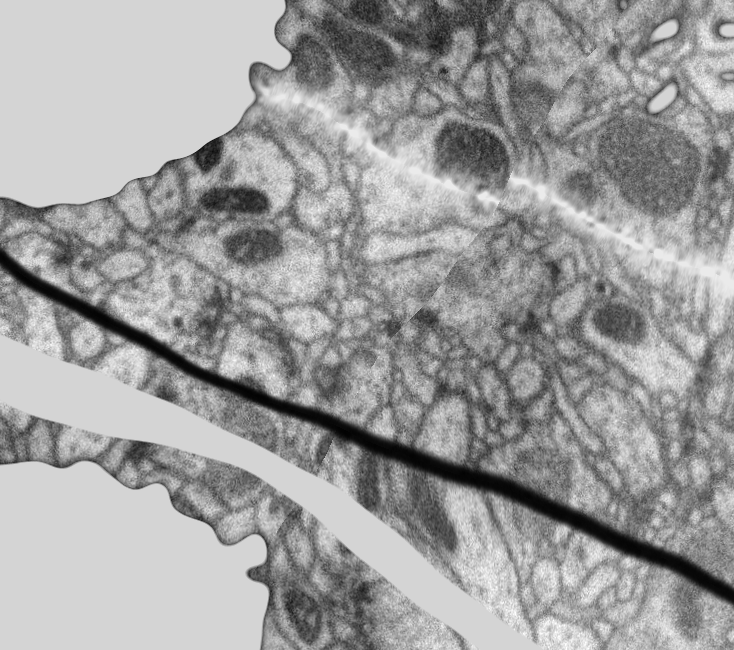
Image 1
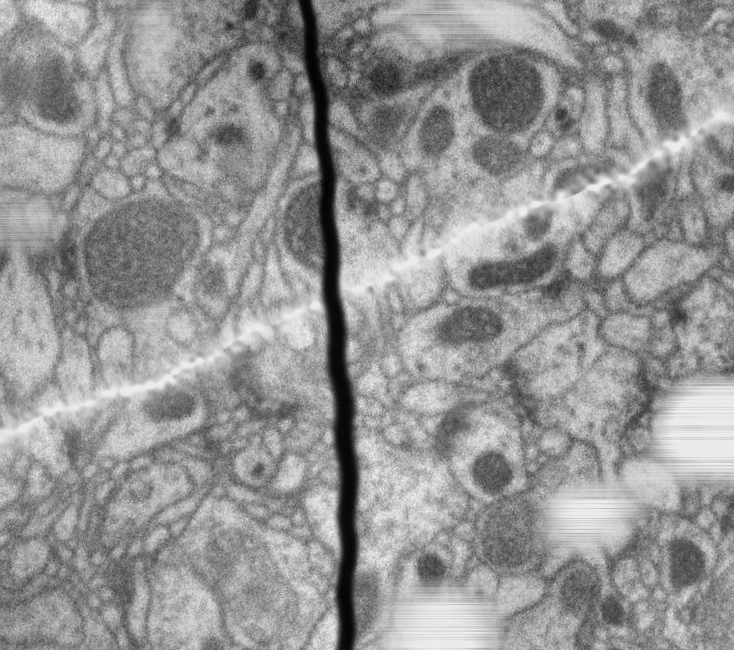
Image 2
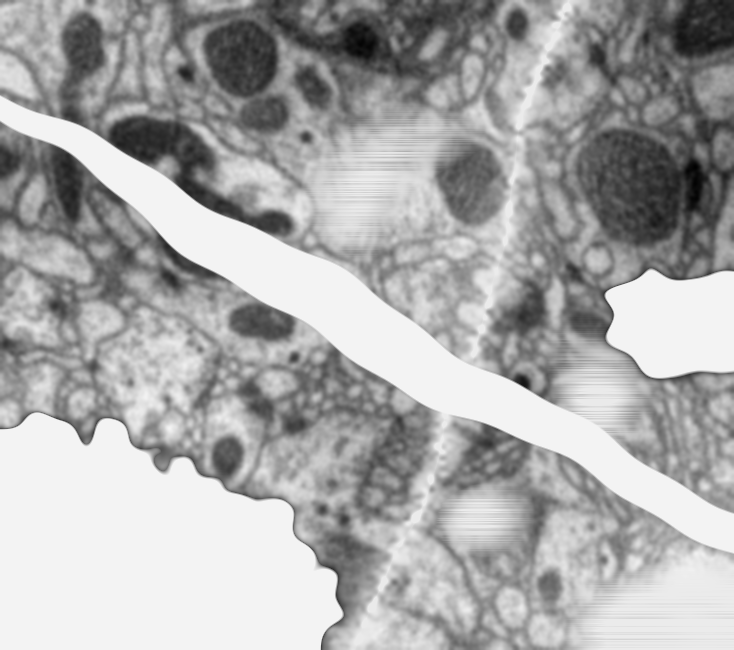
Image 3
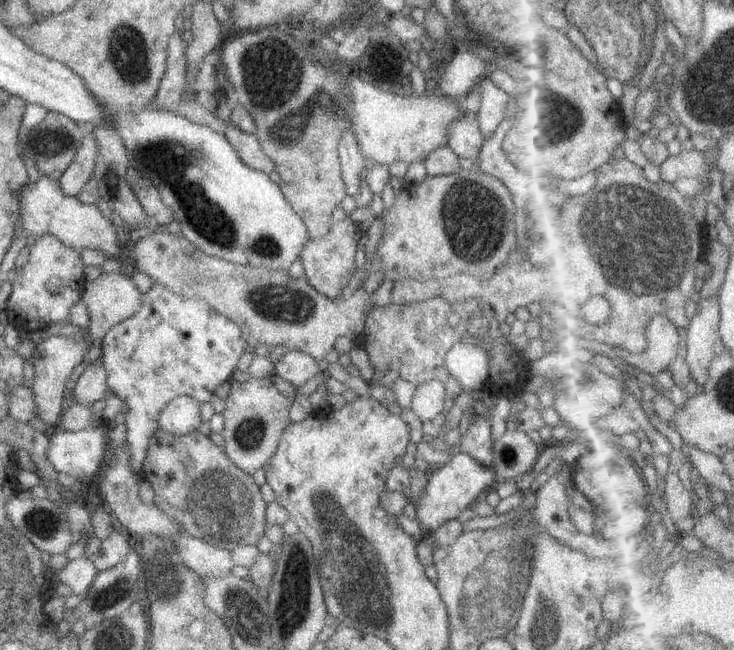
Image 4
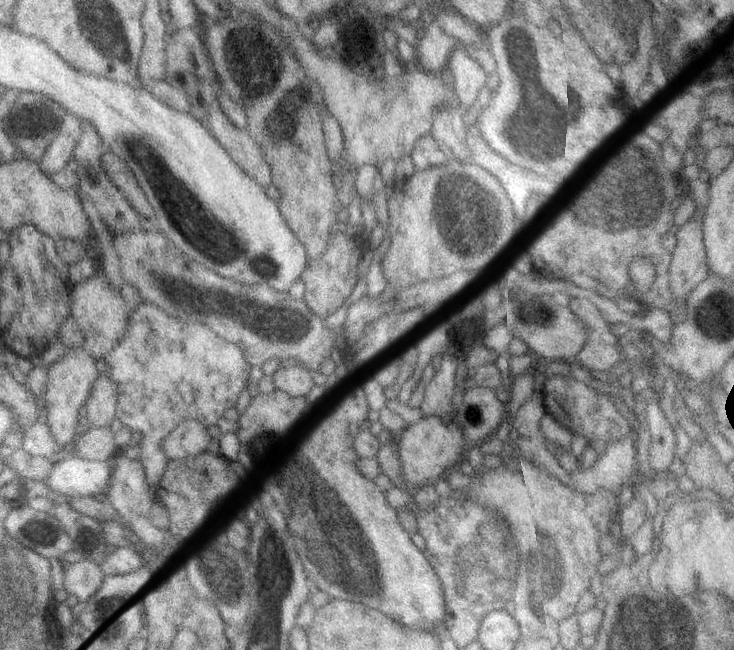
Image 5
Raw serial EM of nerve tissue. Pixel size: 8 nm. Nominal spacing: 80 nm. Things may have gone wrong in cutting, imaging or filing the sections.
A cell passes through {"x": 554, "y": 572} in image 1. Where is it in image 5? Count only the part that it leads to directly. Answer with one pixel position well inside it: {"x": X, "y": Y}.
{"x": 499, "y": 632}

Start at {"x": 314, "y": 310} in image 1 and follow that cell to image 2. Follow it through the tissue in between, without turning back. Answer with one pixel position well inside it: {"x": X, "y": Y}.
{"x": 437, "y": 398}

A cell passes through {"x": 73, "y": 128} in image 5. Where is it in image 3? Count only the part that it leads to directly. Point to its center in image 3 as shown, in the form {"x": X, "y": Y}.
{"x": 30, "y": 200}

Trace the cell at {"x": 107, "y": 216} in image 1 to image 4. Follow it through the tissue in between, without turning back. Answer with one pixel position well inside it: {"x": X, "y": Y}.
{"x": 44, "y": 211}

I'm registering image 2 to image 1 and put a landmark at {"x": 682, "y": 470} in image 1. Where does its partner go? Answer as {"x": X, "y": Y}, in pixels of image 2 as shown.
{"x": 77, "y": 533}

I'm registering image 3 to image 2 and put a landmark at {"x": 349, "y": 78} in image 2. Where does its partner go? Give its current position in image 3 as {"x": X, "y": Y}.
{"x": 398, "y": 40}

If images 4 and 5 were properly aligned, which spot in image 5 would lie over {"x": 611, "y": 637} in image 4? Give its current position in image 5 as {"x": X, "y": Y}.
{"x": 614, "y": 583}

